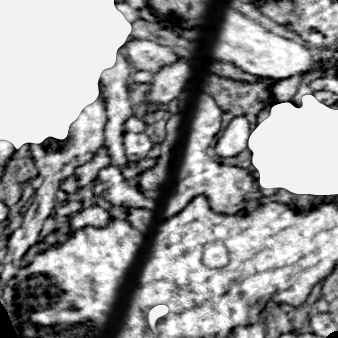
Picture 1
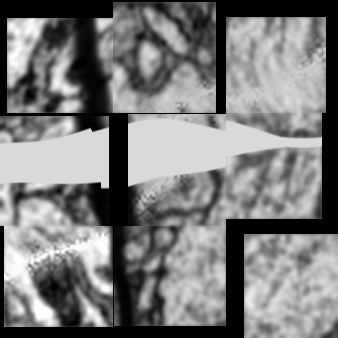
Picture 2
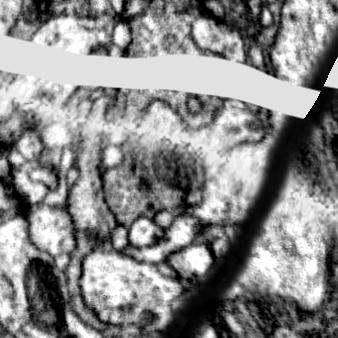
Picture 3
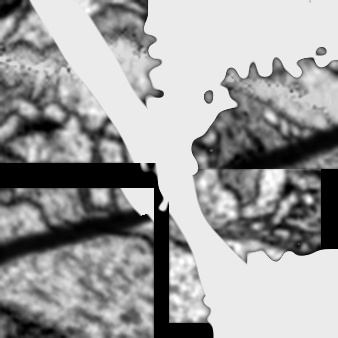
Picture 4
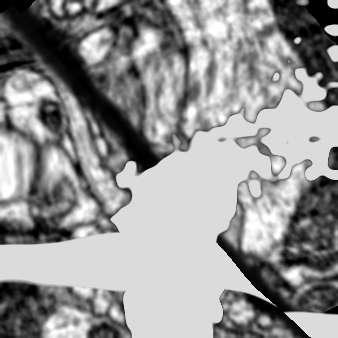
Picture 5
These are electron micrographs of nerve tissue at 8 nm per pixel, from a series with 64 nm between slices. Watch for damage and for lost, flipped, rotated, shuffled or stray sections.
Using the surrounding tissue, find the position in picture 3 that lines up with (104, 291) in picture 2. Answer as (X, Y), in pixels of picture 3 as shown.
(104, 321)

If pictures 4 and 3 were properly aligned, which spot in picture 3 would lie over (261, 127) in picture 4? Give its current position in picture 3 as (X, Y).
(127, 164)

